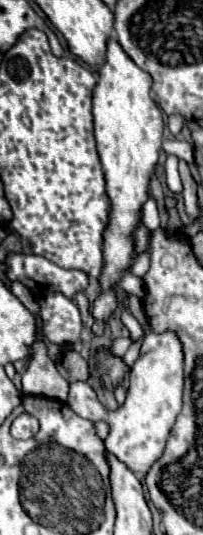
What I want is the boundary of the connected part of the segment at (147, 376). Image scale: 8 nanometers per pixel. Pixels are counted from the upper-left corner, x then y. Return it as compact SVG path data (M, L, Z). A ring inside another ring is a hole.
M135 295L128 297L128 309L144 330L139 357L129 373L129 391L127 399L115 411L101 407L95 391L89 383L75 381L69 389L67 405L83 419L105 421L109 425L109 435L105 437L105 449L125 463L133 473L145 475L149 467L163 455L169 431L181 411L183 397L183 349L175 333L153 333L148 327L142 301Z

